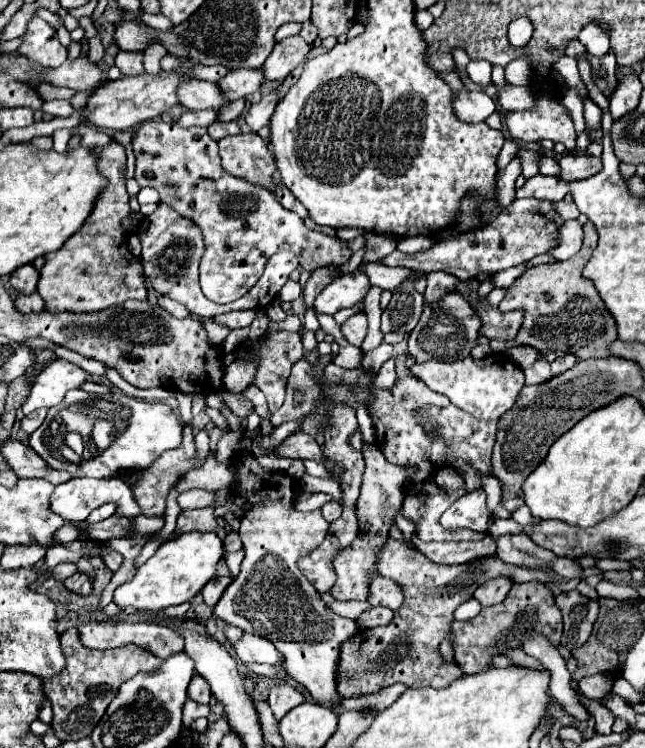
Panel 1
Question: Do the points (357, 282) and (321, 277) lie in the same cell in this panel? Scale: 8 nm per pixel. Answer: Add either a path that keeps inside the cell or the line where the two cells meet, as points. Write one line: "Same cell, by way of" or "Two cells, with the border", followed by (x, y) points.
Two cells, with the border (313, 310), (314, 299), (318, 296), (318, 293), (321, 293), (333, 281), (333, 278)

